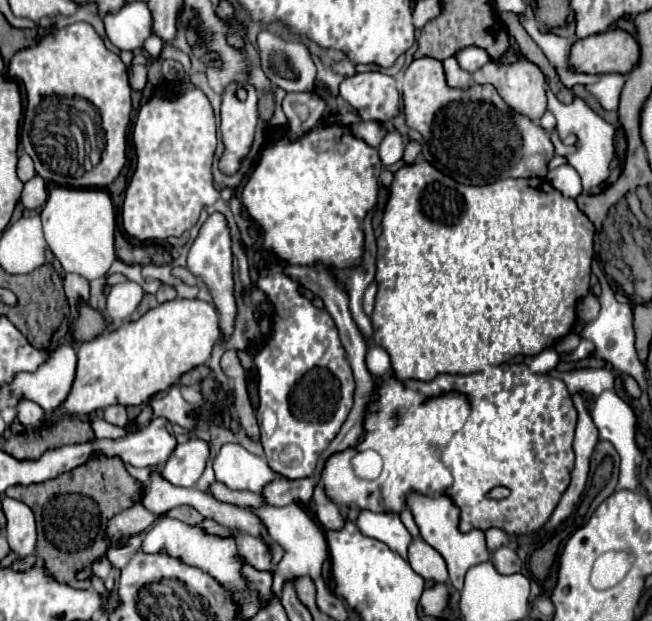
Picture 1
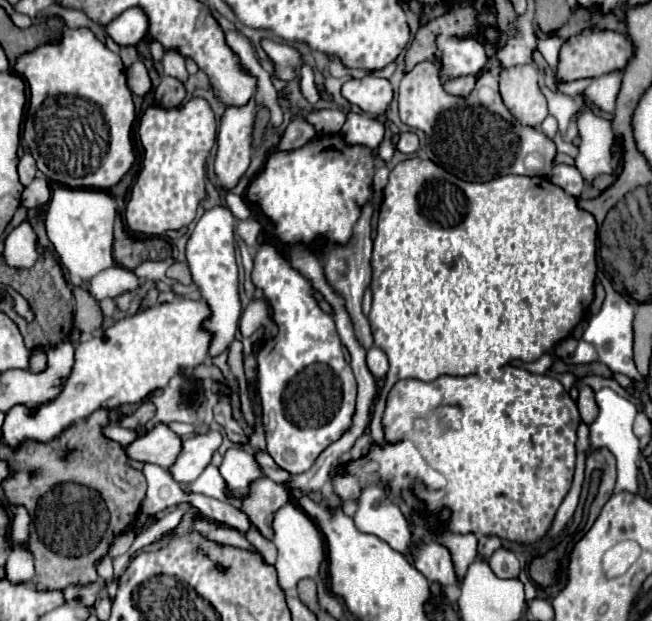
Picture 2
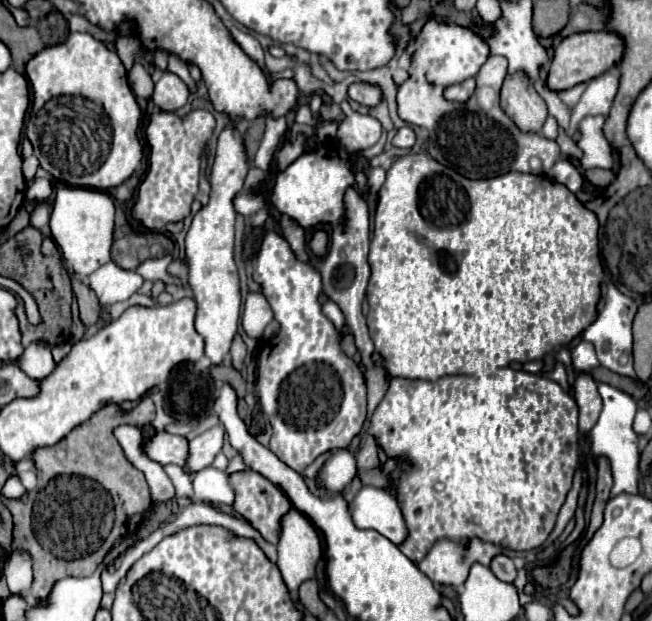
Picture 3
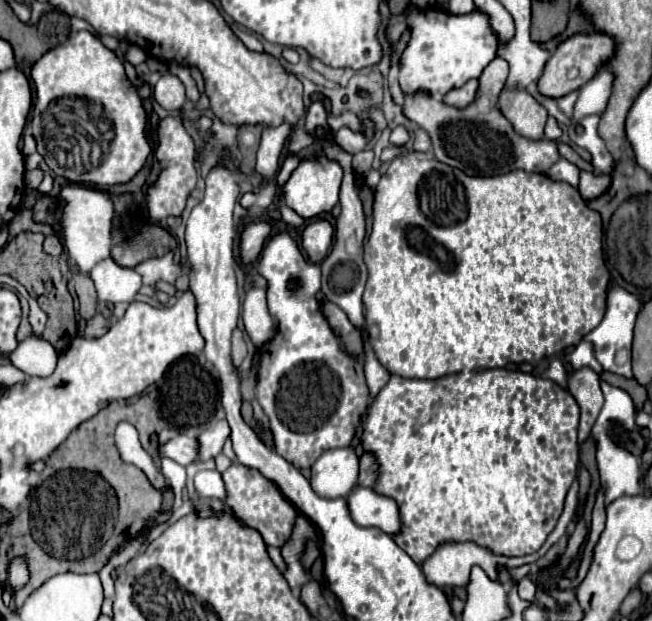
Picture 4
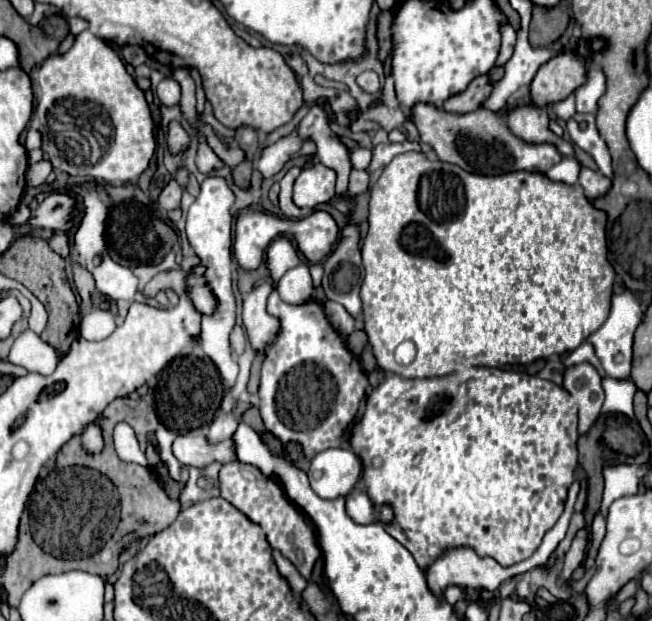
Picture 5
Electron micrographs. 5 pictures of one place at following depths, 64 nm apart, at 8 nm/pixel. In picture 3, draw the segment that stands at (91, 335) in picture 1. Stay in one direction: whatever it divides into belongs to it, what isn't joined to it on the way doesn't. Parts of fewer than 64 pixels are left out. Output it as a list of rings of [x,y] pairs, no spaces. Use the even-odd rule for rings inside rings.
[[[80,280],[72,282],[72,290],[74,290],[74,296],[78,300],[82,324],[86,328],[92,326],[92,324],[96,324],[100,320],[100,302],[98,302],[96,294],[84,282],[80,282]]]

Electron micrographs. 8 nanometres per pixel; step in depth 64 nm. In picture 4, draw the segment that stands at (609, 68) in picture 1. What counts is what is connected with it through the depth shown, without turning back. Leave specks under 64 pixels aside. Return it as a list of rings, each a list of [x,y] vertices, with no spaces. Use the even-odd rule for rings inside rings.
[[[592,32],[592,34],[574,34],[568,40],[564,40],[556,52],[552,54],[552,58],[548,60],[542,78],[538,80],[538,90],[544,96],[550,98],[560,98],[572,90],[578,90],[580,86],[584,86],[590,78],[596,76],[598,68],[604,66],[616,52],[616,42],[612,36],[604,34],[604,32]]]

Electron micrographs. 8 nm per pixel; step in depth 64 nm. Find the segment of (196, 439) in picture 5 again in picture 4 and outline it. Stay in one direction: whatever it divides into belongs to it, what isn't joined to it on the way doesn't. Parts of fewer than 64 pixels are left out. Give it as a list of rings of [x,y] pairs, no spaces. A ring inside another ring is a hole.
[[[178,434],[176,438],[168,440],[166,444],[160,444],[158,454],[160,454],[160,458],[172,458],[174,462],[188,466],[196,460],[196,440],[186,434]]]

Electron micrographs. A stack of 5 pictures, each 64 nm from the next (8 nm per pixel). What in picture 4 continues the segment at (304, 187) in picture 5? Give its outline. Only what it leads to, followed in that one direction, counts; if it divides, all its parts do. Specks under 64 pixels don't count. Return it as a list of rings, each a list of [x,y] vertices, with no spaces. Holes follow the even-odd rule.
[[[318,154],[310,160],[302,160],[298,168],[290,174],[286,184],[282,186],[282,198],[288,208],[292,208],[300,218],[312,220],[322,214],[332,214],[334,206],[340,202],[340,184],[344,178],[344,170],[336,160],[328,160],[326,154]]]

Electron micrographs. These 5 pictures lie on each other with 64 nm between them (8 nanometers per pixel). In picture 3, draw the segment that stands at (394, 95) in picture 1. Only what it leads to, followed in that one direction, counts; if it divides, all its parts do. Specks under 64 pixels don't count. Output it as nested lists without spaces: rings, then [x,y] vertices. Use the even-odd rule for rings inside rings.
[[[354,82],[348,86],[348,98],[362,104],[362,106],[368,106],[368,108],[376,108],[382,98],[384,98],[384,92],[378,84],[368,84],[368,82]]]

